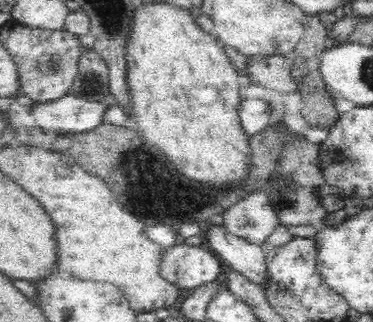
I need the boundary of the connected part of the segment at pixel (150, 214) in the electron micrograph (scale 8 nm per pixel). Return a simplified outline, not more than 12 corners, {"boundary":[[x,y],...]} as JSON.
{"boundary":[[132,126],[57,134],[50,150],[148,226],[208,221],[268,184],[280,137],[249,137],[243,177],[184,176]]}

